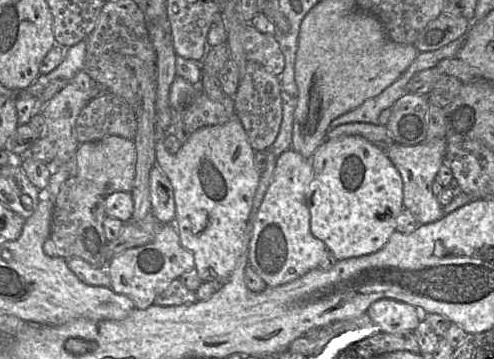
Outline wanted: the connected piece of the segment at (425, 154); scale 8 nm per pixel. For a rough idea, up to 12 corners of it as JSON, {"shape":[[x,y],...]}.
{"shape":[[445,139],[382,148],[401,175],[404,208],[420,224],[445,216],[432,185]]}

